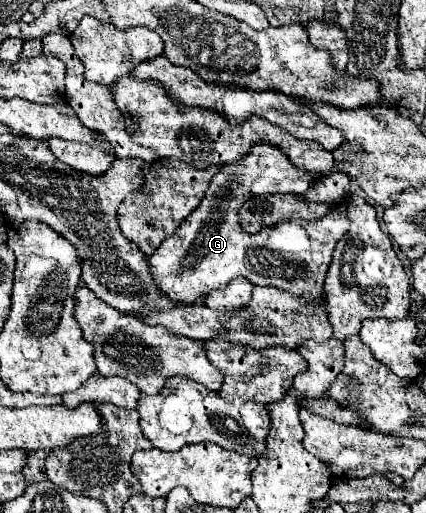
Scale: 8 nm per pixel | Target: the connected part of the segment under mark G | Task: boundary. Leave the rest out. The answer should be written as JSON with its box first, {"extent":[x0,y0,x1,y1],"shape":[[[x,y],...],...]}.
{"extent":[149,143,349,303],"shape":[[[267,143],[255,145],[245,159],[223,165],[211,179],[201,205],[149,257],[151,275],[159,291],[167,293],[173,301],[197,303],[205,291],[221,289],[235,277],[245,277],[253,285],[281,287],[305,299],[321,297],[331,253],[349,229],[349,217],[343,203],[329,207],[327,215],[321,219],[285,220],[253,235],[239,227],[238,218],[244,200],[264,194],[303,194],[312,181],[308,171],[293,167],[277,147]]]}

